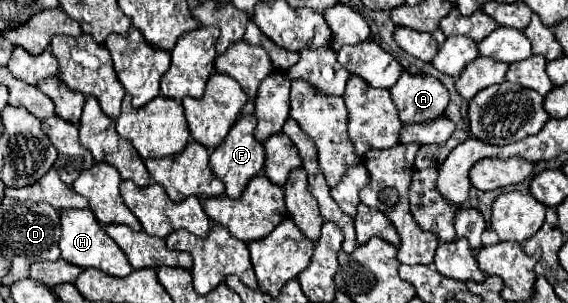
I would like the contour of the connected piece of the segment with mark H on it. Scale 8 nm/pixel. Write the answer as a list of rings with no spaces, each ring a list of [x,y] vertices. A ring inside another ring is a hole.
[[[86,208],[86,210],[62,210],[60,212],[60,228],[62,228],[62,236],[60,236],[60,250],[62,250],[62,258],[70,264],[76,266],[94,266],[110,276],[126,276],[130,274],[134,268],[130,266],[126,254],[122,252],[122,248],[104,232],[104,228],[100,226],[100,222],[96,220],[96,216]]]

